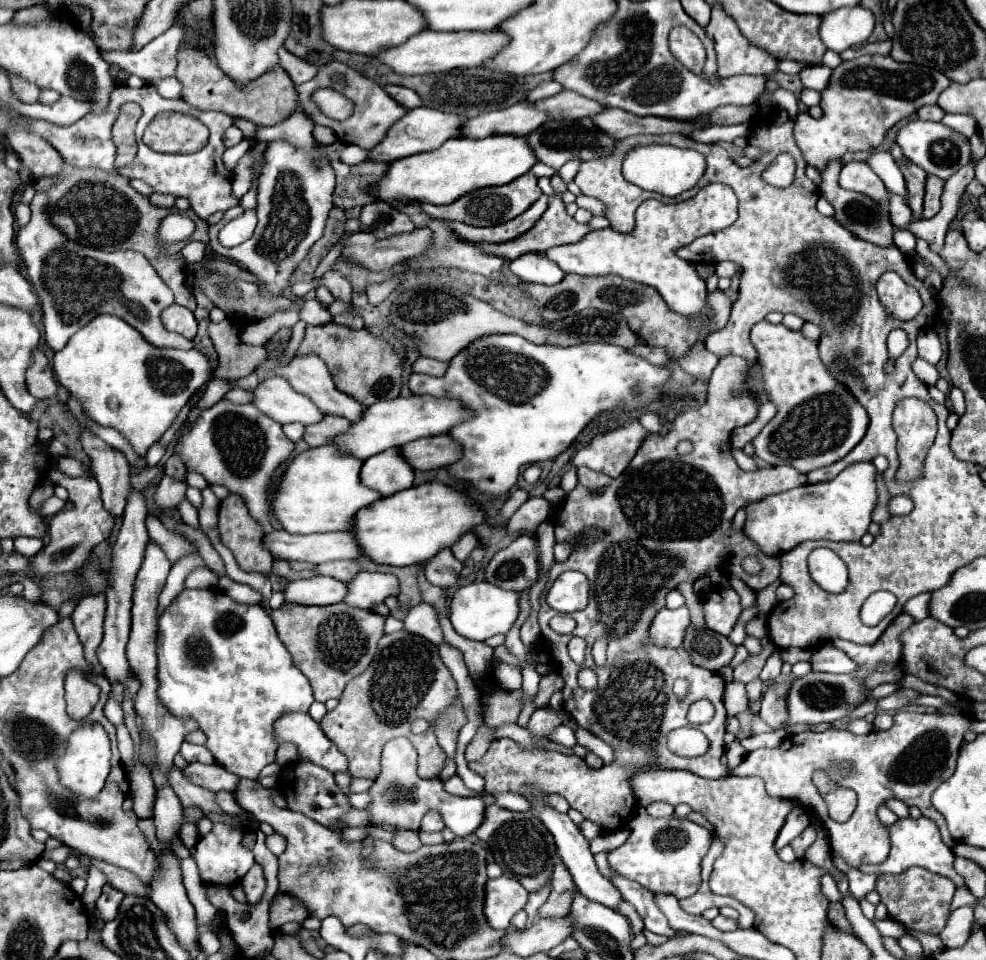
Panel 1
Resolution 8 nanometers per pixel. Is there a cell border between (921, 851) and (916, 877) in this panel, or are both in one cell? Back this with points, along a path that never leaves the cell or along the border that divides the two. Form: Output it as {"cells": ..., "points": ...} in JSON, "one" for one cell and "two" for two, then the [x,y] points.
{"cells":"two","points":[[879,876],[885,874],[899,875],[912,867],[923,867],[932,873],[951,879],[955,883],[955,887]]}

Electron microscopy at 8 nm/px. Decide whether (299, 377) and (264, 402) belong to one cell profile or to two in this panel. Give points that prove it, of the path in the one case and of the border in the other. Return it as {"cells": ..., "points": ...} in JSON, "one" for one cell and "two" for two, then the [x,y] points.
{"cells":"two","points":[[276,374],[285,377],[296,391],[310,396],[310,399],[325,414]]}

